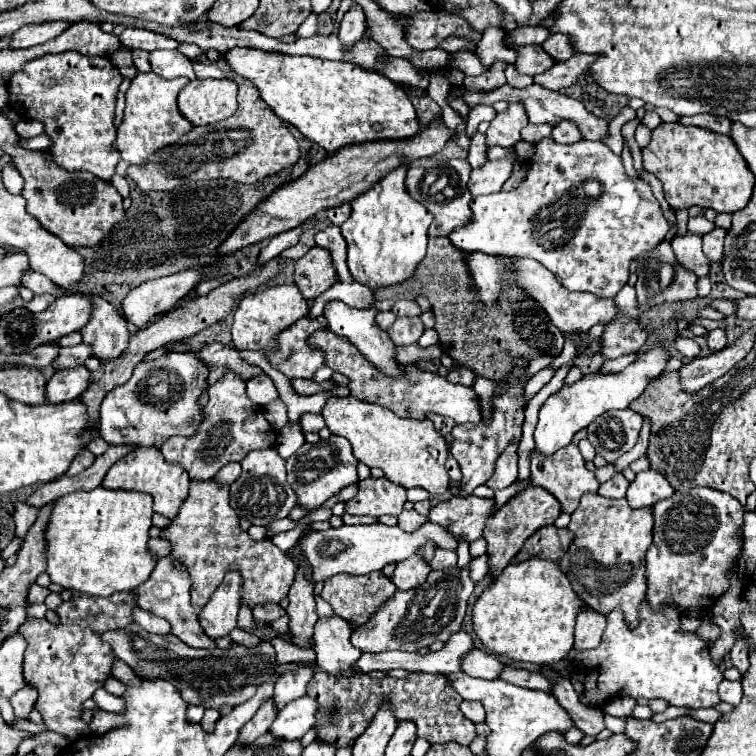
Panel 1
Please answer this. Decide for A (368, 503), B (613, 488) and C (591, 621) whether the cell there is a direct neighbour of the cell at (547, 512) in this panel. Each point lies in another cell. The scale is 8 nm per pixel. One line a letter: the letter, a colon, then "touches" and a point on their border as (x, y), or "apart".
A: apart
B: apart
C: apart

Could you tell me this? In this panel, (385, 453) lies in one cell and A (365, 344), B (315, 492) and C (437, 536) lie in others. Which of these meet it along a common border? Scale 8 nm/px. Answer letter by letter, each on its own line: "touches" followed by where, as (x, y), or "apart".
A: apart
B: touches (350, 445)
C: apart

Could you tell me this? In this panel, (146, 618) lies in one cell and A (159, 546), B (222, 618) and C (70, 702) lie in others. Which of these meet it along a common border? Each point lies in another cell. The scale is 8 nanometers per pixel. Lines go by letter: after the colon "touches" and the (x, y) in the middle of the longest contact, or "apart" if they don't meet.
A: apart
B: apart
C: touches (131, 613)

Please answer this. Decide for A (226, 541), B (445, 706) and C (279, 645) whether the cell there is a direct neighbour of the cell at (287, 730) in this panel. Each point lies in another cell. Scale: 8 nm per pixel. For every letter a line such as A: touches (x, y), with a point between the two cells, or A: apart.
A: apart
B: touches (317, 710)
C: apart

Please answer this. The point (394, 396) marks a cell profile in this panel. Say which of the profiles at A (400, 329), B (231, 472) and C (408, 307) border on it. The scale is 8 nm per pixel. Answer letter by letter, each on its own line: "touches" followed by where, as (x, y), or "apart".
A: apart
B: apart
C: apart

